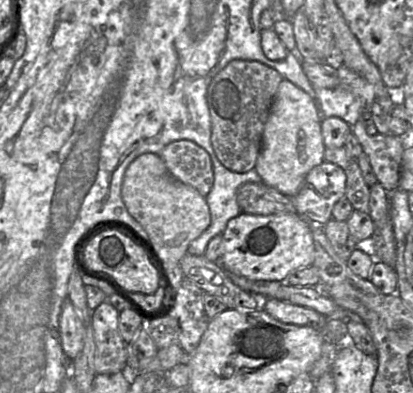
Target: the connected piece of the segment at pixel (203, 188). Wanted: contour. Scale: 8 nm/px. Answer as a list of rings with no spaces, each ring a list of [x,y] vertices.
[[[177,140],[166,145],[158,154],[173,178],[193,187],[204,197],[209,194],[214,172],[205,149],[190,140]]]

